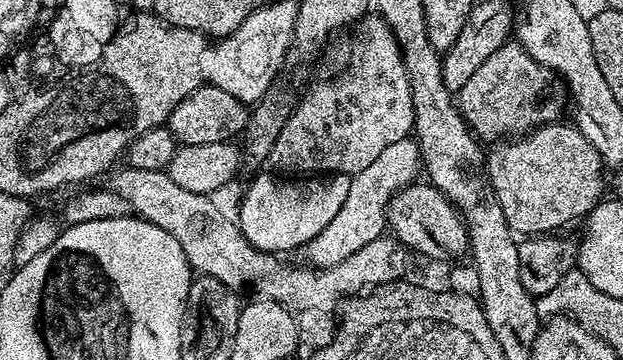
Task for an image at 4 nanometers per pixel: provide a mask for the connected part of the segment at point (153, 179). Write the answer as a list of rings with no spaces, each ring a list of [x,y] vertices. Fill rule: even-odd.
[[[123,165],[110,172],[109,186],[129,201],[132,212],[138,218],[157,225],[157,229],[165,229],[165,233],[181,245],[192,272],[213,277],[240,296],[277,301],[292,313],[331,311],[348,297],[406,276],[403,274],[407,271],[409,251],[394,237],[369,241],[365,249],[357,249],[357,253],[332,267],[294,267],[278,254],[249,245],[238,222],[228,212],[222,211],[212,196],[181,189],[181,185],[169,178],[166,171]]]

